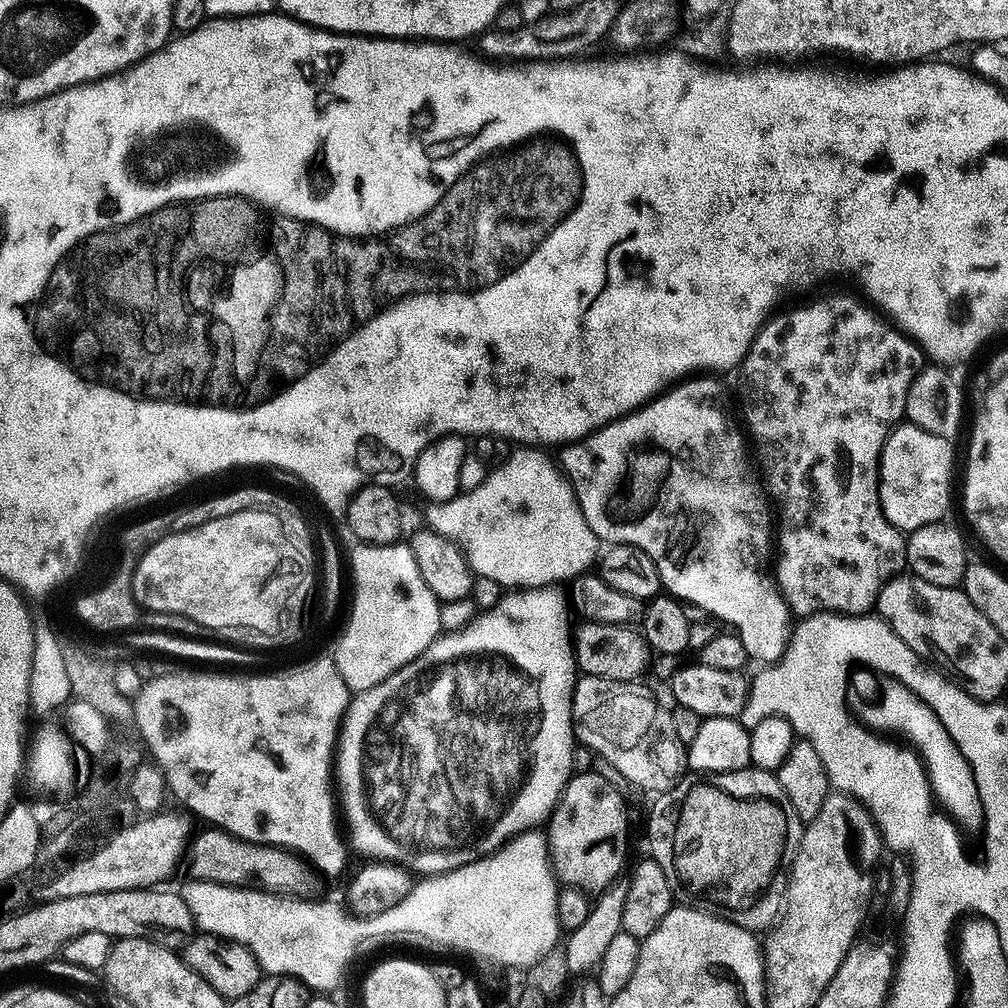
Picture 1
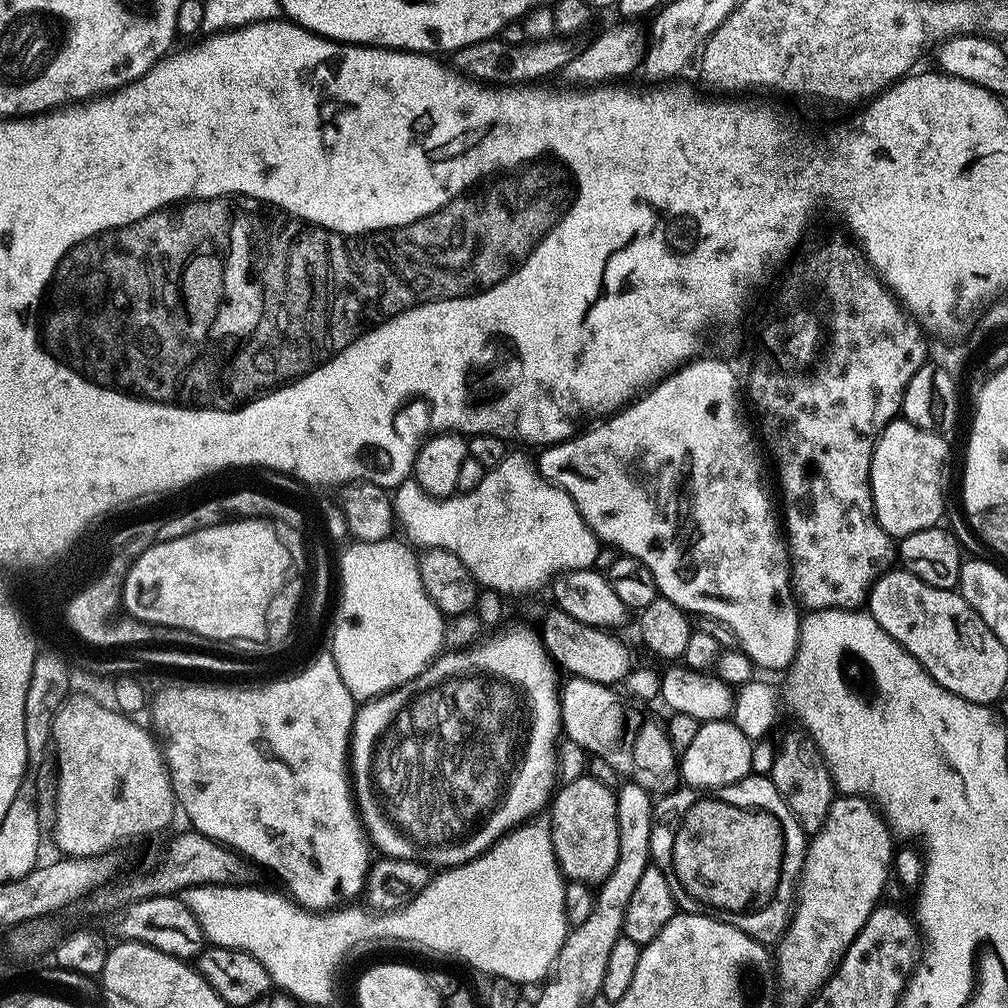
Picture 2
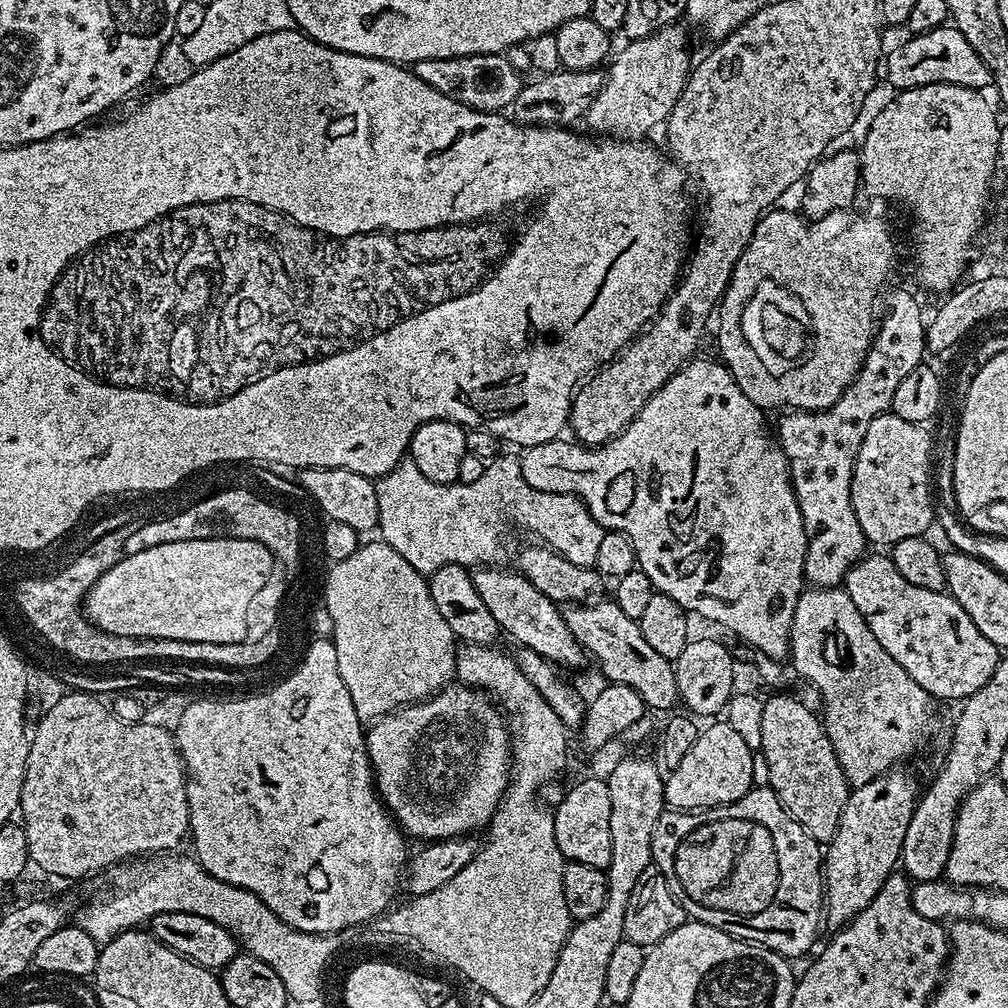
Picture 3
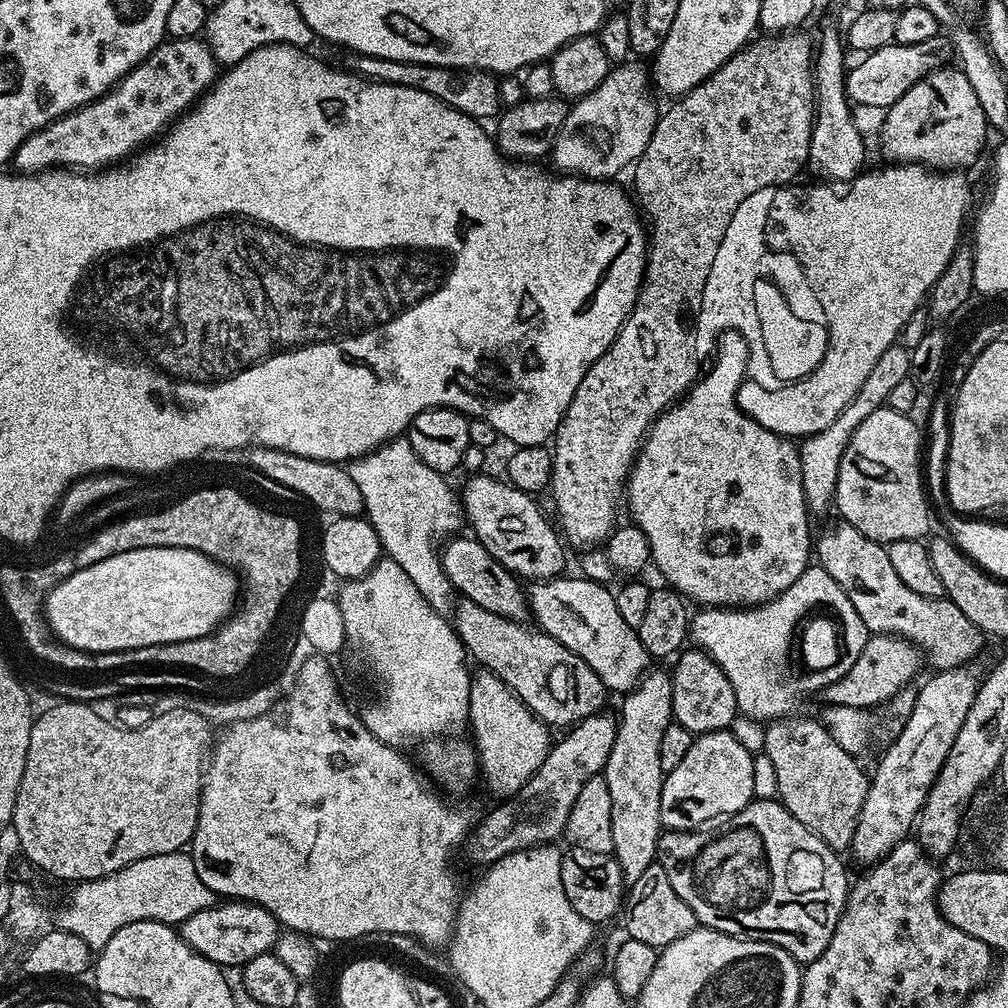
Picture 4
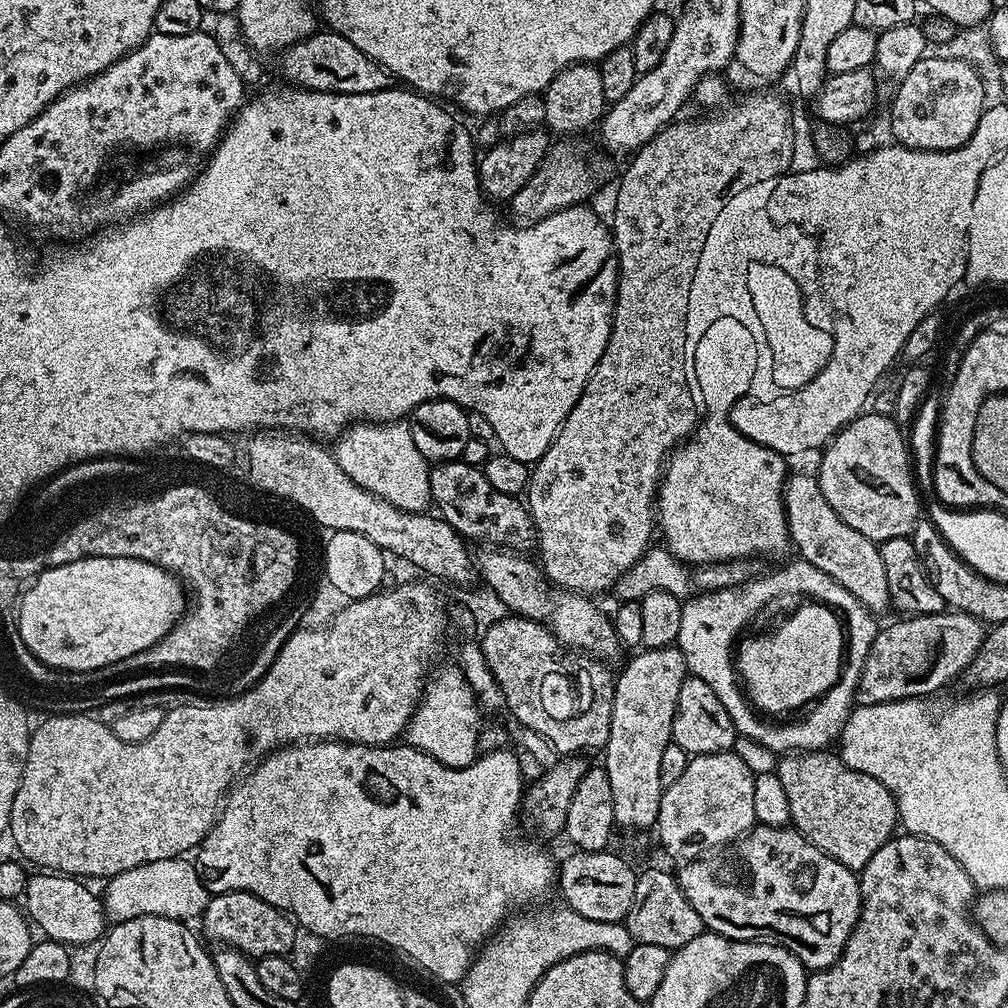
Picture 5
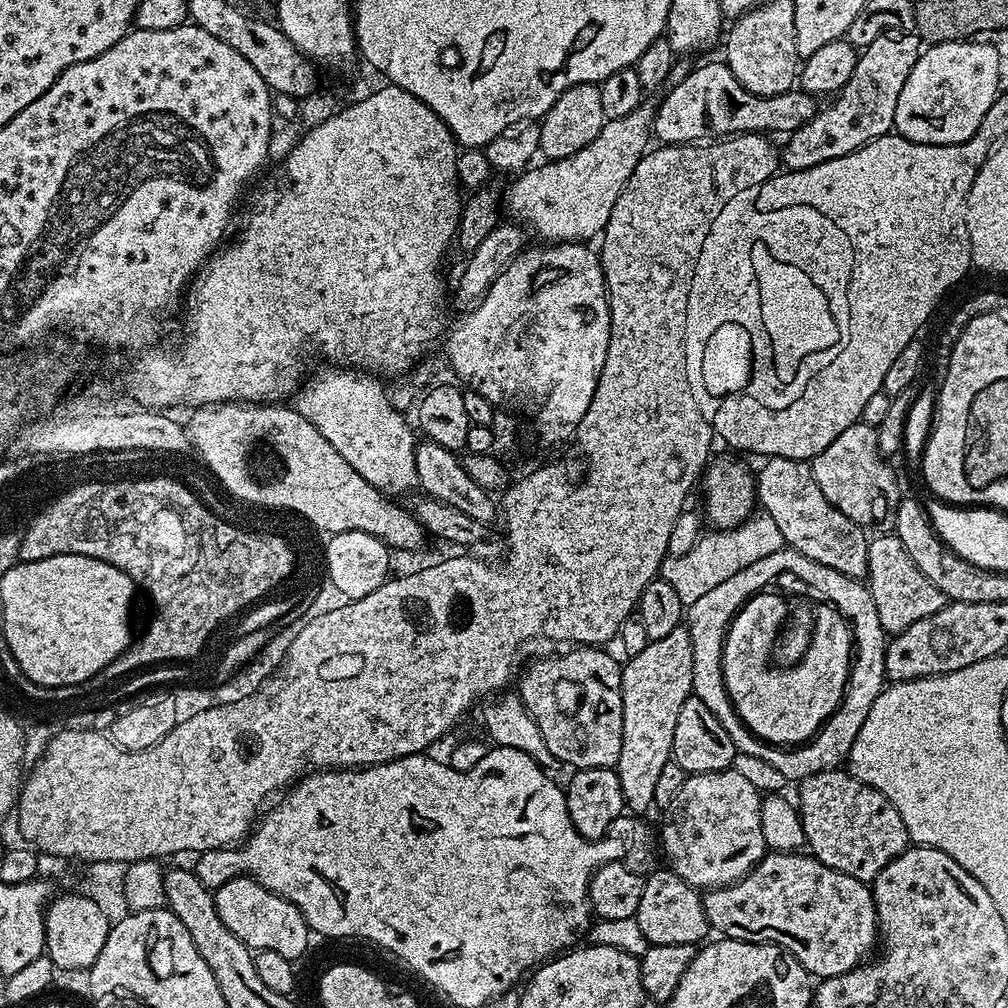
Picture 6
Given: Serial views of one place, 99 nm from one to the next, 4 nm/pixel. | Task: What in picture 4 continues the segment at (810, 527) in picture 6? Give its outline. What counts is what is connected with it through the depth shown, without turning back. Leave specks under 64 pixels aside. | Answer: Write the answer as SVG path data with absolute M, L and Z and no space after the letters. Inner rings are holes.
M843 522L837 523L837 528L832 528L829 532L824 532L815 537L814 540L814 556L819 567L826 570L826 574L830 574L830 578L834 578L834 582L838 582L838 586L842 586L842 590L846 594L846 598L850 598L850 602L854 606L854 610L858 610L858 618L862 618L865 628L872 634L883 634L886 636L900 636L904 640L909 640L917 650L922 653L923 659L926 661L929 669L946 672L951 668L962 668L973 663L972 660L980 652L980 647L986 641L985 633L974 626L974 622L970 622L970 618L966 618L966 614L962 614L962 610L958 610L958 606L954 606L954 602L947 598L926 598L922 594L914 594L912 590L898 578L898 574L894 571L894 566L890 563L890 554L887 547L878 540L866 538L854 526Z

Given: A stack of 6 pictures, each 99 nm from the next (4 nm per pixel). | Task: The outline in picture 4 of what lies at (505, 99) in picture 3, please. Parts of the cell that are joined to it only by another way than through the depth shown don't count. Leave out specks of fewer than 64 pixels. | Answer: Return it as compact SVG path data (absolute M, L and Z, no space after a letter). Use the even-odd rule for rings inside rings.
M352 54L347 57L347 67L357 76L365 80L375 80L377 84L390 86L410 86L410 90L422 90L422 94L430 94L442 102L446 102L459 112L473 118L495 117L501 111L499 100L500 81L493 73L475 70L457 70L442 66L426 66L418 62L398 62L390 58L374 58Z

